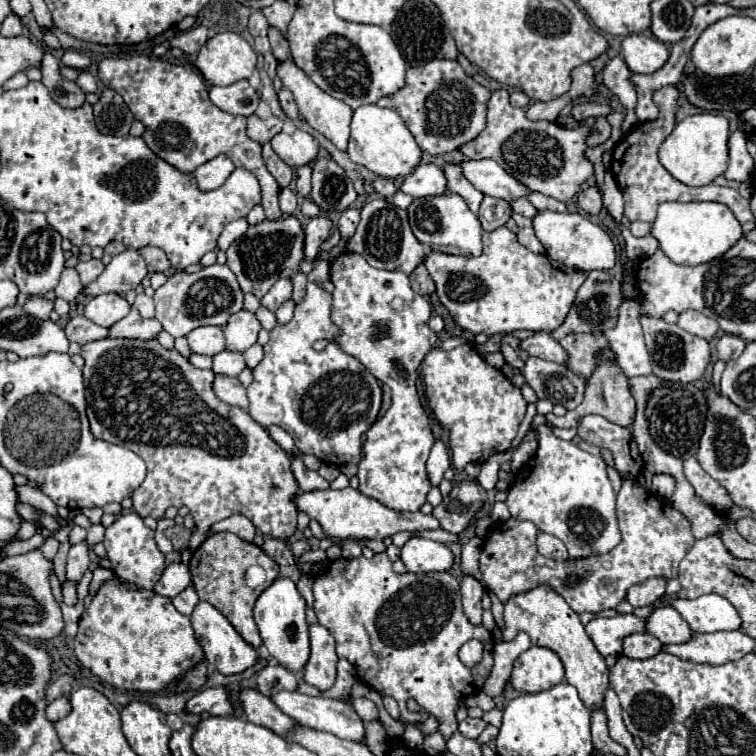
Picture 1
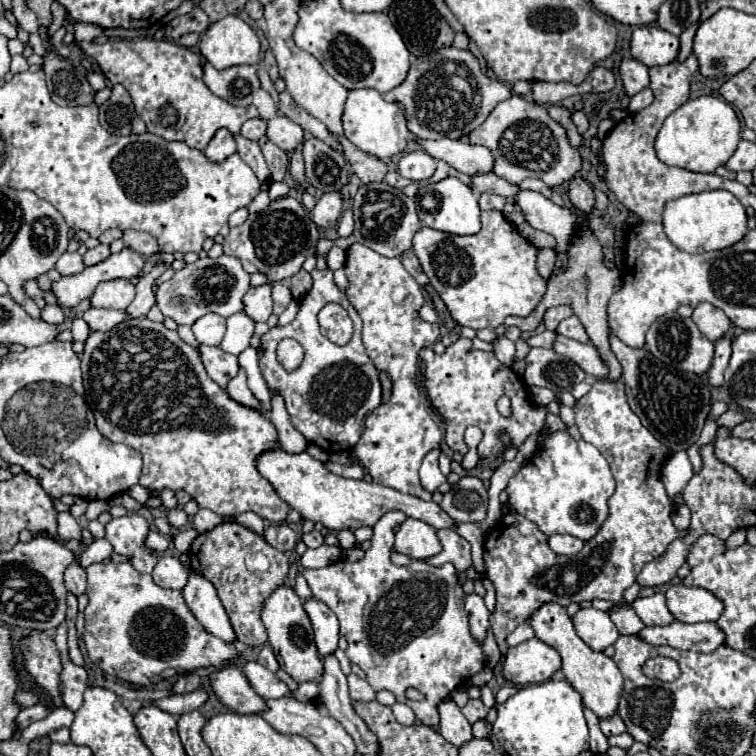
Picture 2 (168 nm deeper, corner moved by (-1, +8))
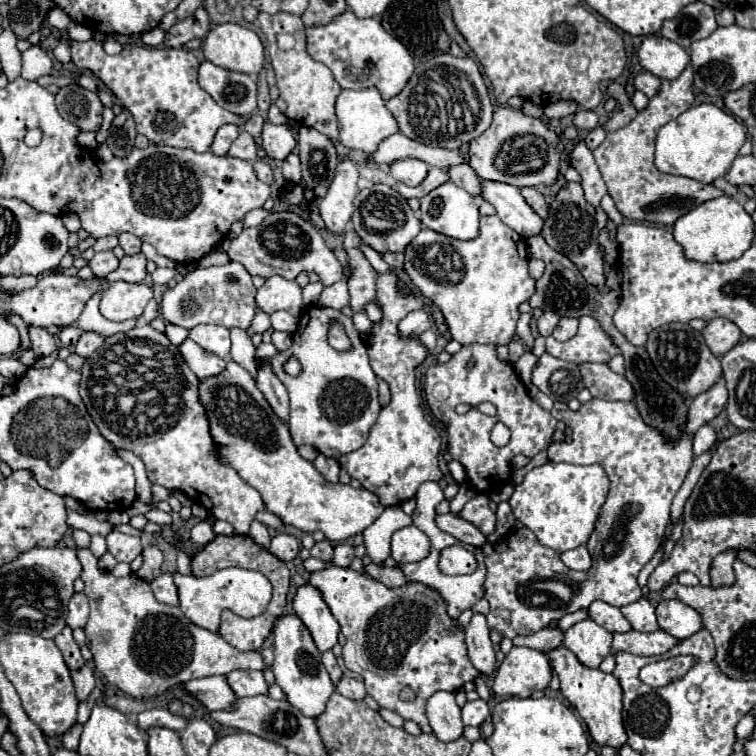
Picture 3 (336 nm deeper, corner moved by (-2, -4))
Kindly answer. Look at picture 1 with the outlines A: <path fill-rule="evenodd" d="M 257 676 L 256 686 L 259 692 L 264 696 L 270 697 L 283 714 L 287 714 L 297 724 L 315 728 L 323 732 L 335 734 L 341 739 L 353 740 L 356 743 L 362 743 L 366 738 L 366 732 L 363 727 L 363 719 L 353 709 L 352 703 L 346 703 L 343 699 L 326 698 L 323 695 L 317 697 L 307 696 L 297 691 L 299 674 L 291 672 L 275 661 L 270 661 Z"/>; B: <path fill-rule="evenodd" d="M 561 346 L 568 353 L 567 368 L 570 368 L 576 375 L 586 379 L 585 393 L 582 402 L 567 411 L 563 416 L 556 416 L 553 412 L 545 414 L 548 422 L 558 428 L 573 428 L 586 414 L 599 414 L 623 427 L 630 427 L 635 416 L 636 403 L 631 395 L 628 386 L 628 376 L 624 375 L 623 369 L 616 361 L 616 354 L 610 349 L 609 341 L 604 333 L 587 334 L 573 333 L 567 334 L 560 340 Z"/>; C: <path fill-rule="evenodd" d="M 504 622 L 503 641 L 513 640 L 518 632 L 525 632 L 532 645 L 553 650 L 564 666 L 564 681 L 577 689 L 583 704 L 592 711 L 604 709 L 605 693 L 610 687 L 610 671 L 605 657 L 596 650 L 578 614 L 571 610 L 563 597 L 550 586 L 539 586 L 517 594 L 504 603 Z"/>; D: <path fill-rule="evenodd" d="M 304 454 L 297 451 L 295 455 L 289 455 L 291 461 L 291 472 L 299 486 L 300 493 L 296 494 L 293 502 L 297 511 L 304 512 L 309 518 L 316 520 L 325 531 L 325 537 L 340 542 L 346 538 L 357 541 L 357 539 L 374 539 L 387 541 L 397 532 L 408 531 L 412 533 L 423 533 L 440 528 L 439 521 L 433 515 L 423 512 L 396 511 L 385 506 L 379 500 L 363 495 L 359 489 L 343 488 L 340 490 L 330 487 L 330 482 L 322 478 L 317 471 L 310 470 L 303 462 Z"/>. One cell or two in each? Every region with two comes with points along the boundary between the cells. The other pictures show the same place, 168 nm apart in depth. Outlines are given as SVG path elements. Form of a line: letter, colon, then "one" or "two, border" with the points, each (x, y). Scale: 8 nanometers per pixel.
A: two, border (296, 691), (281, 690), (269, 696)
B: two, border (608, 348), (602, 348), (595, 355), (594, 368), (585, 378)
C: one
D: two, border (330, 487), (315, 489), (300, 492)

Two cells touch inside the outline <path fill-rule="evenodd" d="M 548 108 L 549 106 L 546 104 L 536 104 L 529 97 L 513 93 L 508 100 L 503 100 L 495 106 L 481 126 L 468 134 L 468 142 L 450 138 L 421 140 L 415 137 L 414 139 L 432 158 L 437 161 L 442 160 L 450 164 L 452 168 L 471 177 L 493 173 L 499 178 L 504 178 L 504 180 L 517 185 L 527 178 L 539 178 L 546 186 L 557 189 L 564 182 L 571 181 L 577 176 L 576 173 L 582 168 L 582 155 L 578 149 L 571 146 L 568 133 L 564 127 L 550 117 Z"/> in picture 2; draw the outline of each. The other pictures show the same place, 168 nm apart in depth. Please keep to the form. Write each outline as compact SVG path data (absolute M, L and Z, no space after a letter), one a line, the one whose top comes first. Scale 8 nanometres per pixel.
M513 93L490 112L486 121L468 134L469 143L481 145L494 155L493 174L512 184L521 184L527 178L539 178L546 186L557 189L573 180L582 168L582 155L574 149L568 133L555 122L546 104L536 104L529 97Z
M417 137L414 139L432 158L442 160L471 177L491 174L494 171L494 155L484 146L470 144L469 141L462 139L421 140Z

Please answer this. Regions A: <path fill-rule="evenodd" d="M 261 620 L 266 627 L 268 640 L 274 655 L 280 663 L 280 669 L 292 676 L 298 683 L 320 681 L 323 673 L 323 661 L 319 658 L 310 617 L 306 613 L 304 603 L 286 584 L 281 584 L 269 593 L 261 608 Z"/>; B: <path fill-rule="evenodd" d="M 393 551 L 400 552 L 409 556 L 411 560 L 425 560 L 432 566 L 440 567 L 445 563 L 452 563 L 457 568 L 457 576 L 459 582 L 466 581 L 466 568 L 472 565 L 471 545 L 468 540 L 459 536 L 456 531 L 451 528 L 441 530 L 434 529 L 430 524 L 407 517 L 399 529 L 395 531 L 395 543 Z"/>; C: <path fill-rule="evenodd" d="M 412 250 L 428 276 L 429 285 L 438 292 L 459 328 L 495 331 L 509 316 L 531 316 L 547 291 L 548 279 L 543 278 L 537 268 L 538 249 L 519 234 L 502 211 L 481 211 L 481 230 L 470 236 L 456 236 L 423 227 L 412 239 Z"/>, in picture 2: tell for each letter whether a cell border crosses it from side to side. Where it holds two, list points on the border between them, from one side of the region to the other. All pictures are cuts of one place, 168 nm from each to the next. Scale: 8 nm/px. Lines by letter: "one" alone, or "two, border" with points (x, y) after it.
A: one
B: two, border (437, 530), (436, 535), (442, 549), (425, 560)
C: one

